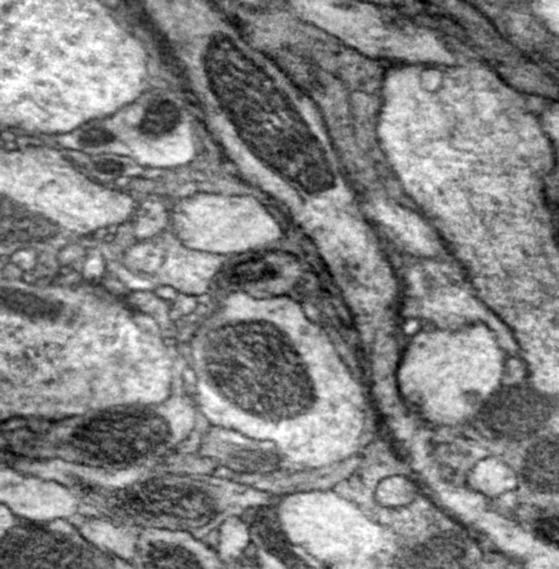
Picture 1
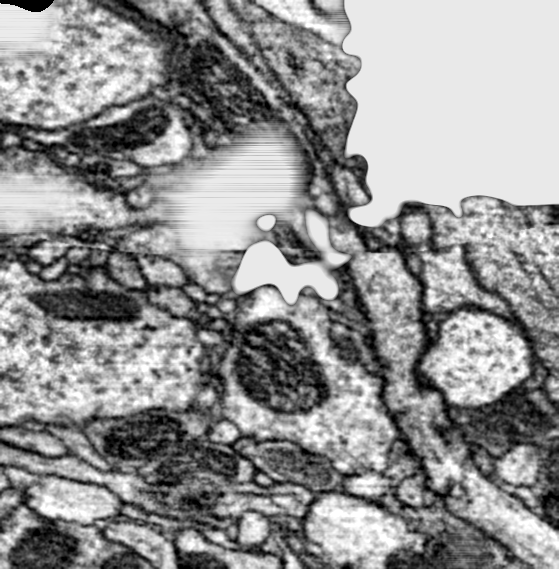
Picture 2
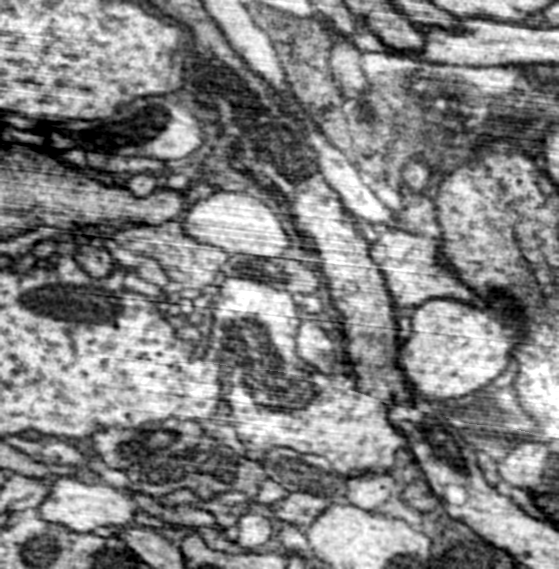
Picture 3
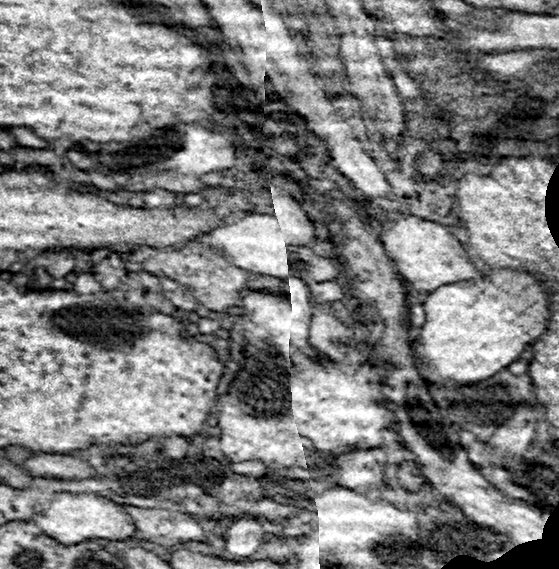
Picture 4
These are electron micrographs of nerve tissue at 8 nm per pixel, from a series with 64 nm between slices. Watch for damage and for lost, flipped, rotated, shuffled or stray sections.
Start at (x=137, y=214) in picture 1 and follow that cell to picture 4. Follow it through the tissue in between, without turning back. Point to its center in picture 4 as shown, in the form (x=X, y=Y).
(x=152, y=198)

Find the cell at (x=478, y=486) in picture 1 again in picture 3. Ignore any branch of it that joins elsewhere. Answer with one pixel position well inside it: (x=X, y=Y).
(x=523, y=468)

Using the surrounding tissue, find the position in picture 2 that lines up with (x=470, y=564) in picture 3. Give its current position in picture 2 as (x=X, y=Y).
(x=471, y=559)

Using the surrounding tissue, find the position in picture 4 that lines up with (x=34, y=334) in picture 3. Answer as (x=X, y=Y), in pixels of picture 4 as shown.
(x=50, y=354)

